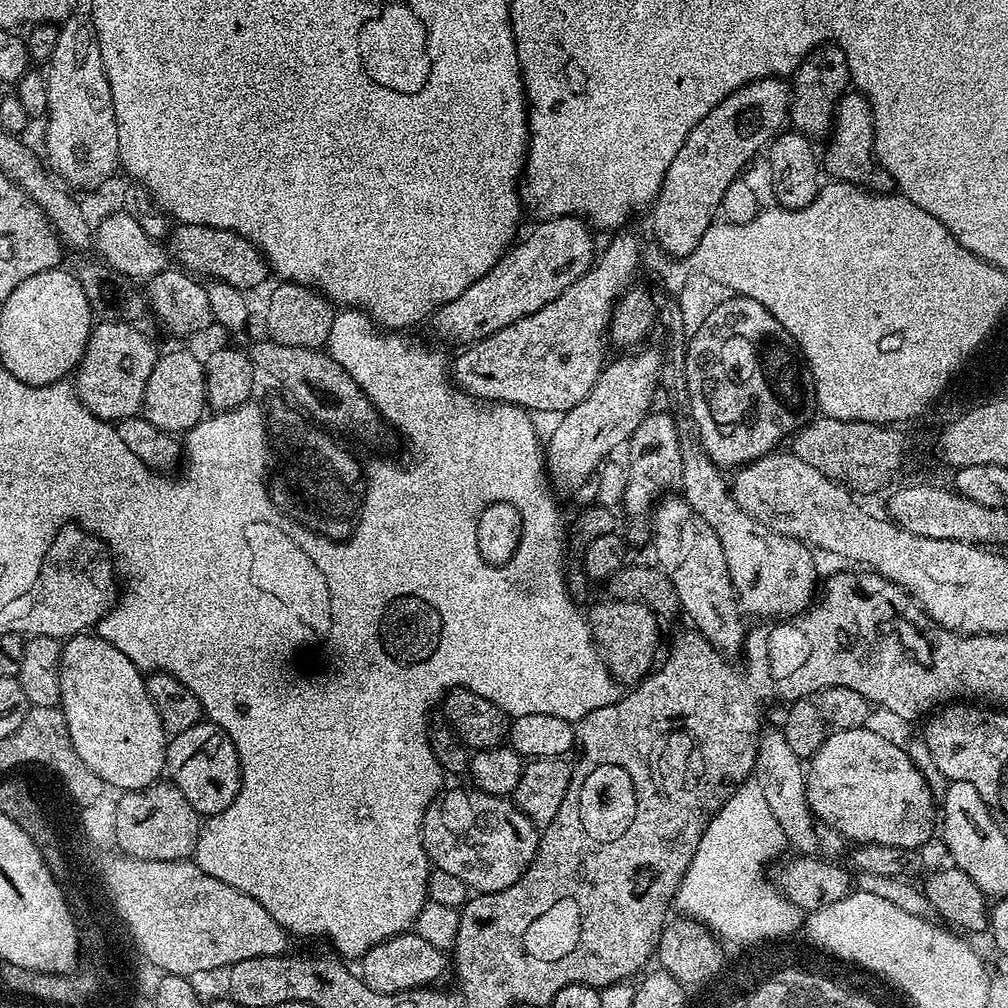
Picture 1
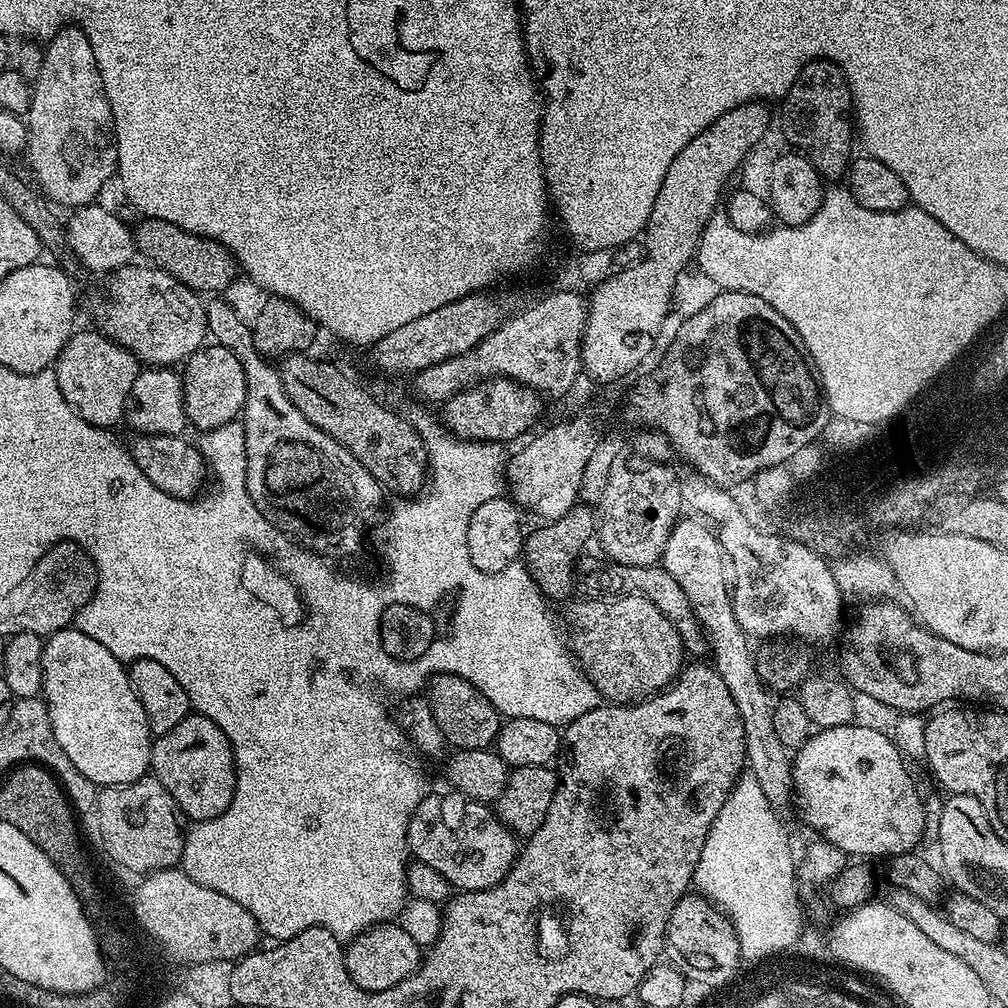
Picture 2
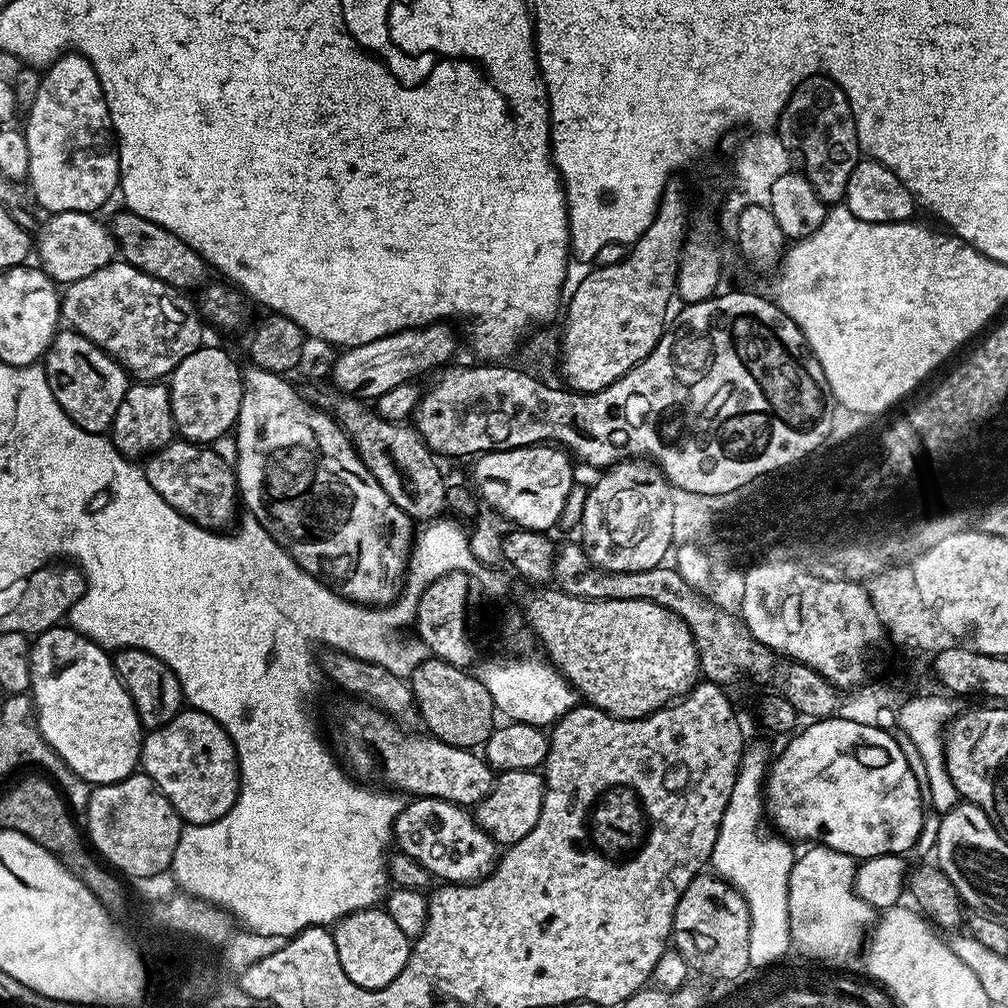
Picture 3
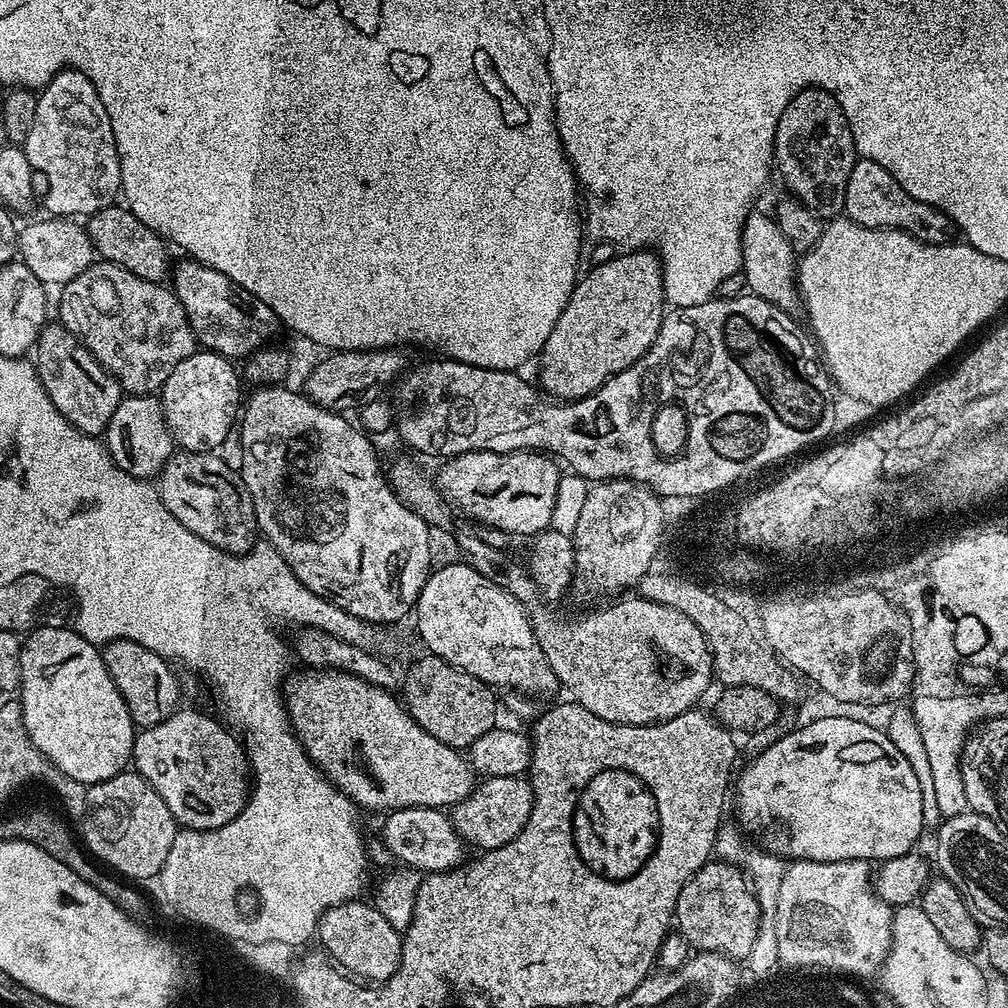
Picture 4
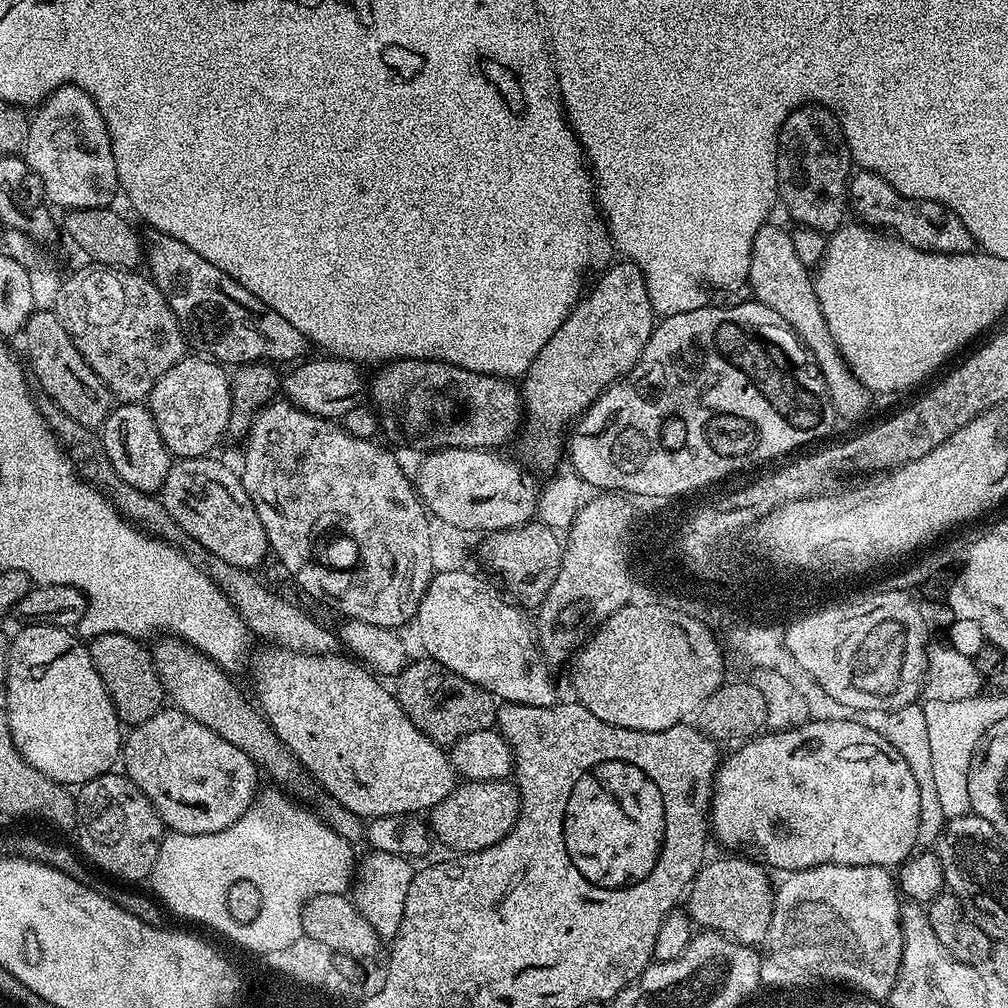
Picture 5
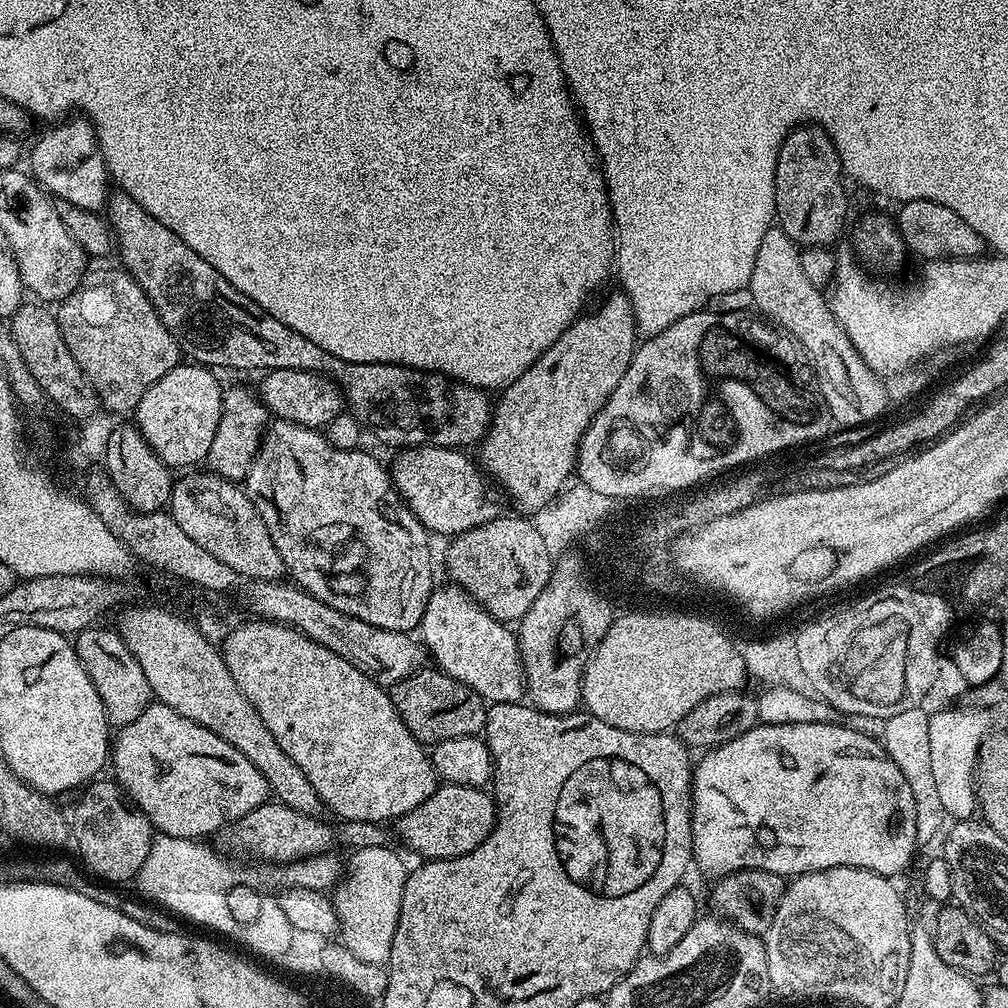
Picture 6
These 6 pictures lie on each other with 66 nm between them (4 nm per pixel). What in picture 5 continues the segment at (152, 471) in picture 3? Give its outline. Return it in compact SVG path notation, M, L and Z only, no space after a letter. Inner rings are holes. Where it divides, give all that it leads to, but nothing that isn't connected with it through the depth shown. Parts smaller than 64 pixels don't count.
M211 455L177 459L170 474L166 474L158 499L192 543L200 544L209 556L222 558L222 562L230 562L230 566L259 569L259 564L270 556L262 518L258 518L258 510L254 510L254 502L250 494L246 494L237 469L235 472L222 461L212 459Z

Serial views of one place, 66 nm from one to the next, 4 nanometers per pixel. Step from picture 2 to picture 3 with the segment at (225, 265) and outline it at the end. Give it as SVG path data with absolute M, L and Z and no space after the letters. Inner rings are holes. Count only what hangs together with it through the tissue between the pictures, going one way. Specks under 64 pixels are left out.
M120 210L112 222L110 221L110 229L116 238L119 255L146 274L181 290L192 290L188 288L196 287L199 289L209 279L207 276L208 272L210 273L210 265L207 261L186 242L182 242L182 238L170 234L170 230L154 222L146 222L146 218L138 218L138 214L127 210Z

